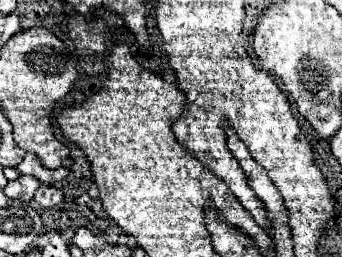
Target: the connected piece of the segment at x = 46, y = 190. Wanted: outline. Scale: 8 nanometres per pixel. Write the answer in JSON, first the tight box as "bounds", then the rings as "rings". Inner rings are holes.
{"bounds":[34,184,62,208],"rings":[[[40,184],[40,188],[34,194],[34,200],[42,206],[42,208],[52,208],[58,206],[62,202],[62,190],[50,186],[50,184]]]}

